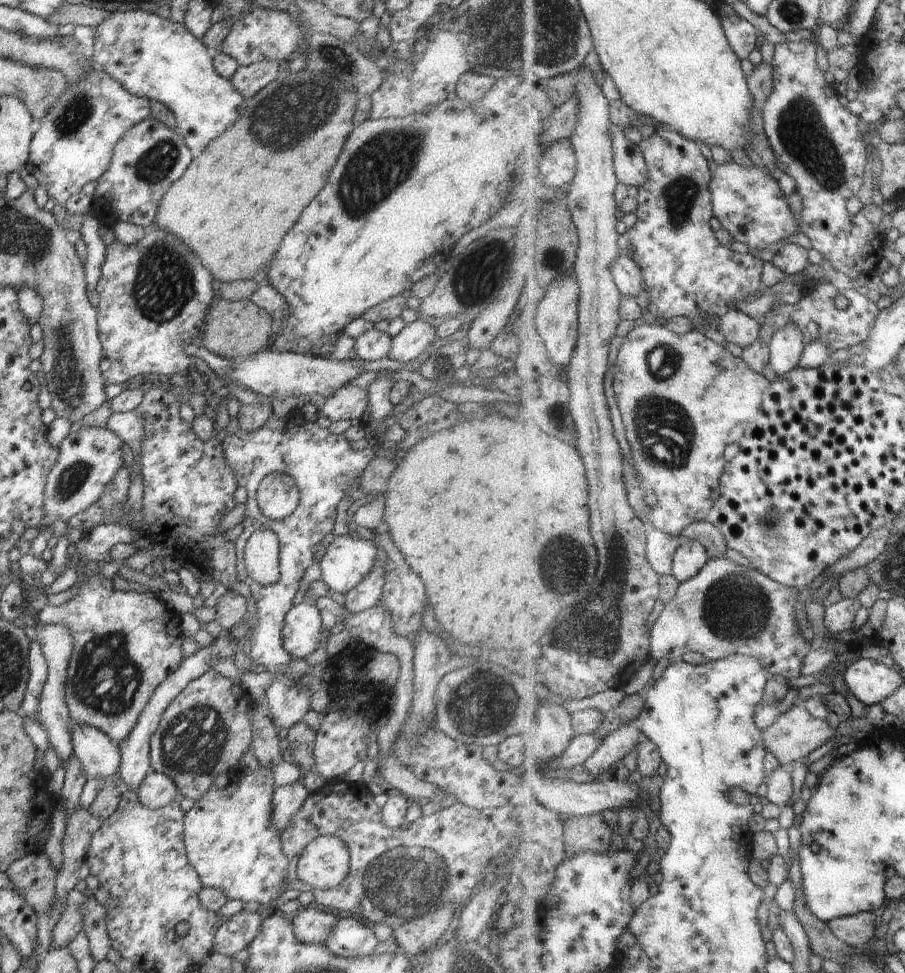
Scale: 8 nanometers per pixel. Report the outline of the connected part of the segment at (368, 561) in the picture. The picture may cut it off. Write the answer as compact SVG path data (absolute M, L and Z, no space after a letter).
M354 534L336 535L319 561L320 579L324 584L328 584L331 592L347 593L364 578L365 574L371 572L377 549L372 542Z

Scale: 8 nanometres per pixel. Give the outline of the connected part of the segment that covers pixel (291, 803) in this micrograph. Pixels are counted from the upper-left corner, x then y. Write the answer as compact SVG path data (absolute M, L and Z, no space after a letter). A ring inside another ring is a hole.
M301 778L296 779L292 784L275 788L271 821L280 832L286 825L290 824L294 814L303 808L308 795L309 792L302 784Z

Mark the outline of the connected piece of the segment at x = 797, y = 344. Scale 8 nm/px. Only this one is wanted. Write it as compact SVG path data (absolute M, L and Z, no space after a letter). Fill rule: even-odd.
M789 322L775 331L771 342L771 366L779 376L784 376L801 364L807 342L804 331L797 322Z

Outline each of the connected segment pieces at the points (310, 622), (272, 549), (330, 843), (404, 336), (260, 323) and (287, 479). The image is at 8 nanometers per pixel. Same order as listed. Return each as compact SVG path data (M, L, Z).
M303 602L286 613L281 639L284 650L291 657L306 658L320 646L327 634L318 607Z
M270 529L255 530L245 544L244 570L258 584L269 585L279 579L279 540Z
M320 835L302 851L294 874L315 889L336 888L351 870L347 846L334 835Z
M422 318L408 323L399 334L391 338L391 349L387 357L409 366L428 346L434 345L435 324Z
M216 299L206 316L204 330L198 343L218 356L235 360L248 358L258 351L268 350L269 339L274 333L271 314L250 299L227 301Z
M274 471L266 475L257 488L257 504L272 520L286 518L299 503L295 480L286 473Z

